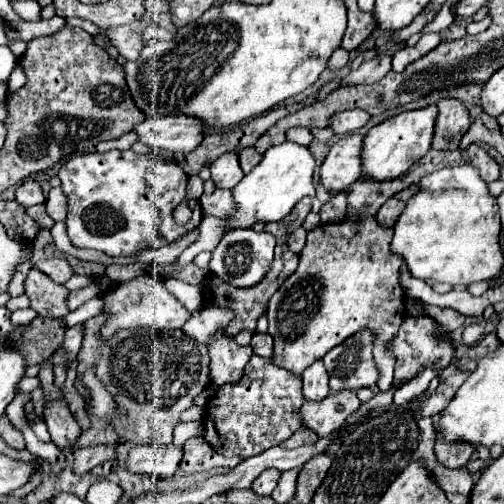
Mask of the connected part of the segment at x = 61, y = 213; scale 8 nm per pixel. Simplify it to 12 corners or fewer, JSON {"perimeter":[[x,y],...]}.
{"perimeter":[[52,188],[44,202],[54,222],[64,222],[68,200],[62,188]]}

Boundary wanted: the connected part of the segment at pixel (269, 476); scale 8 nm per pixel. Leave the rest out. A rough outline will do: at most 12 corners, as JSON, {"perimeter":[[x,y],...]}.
{"perimeter":[[268,468],[252,482],[250,490],[268,496],[276,488],[280,472]]}

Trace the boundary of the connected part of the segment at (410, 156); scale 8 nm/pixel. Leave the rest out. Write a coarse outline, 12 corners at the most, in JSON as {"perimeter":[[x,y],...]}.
{"perimeter":[[436,106],[370,128],[362,174],[400,178],[432,144]]}

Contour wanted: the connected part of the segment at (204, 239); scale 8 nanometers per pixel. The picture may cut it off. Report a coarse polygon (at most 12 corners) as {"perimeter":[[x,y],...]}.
{"perimeter":[[204,216],[196,242],[182,252],[188,264],[204,250],[212,252],[222,238],[224,218]]}

